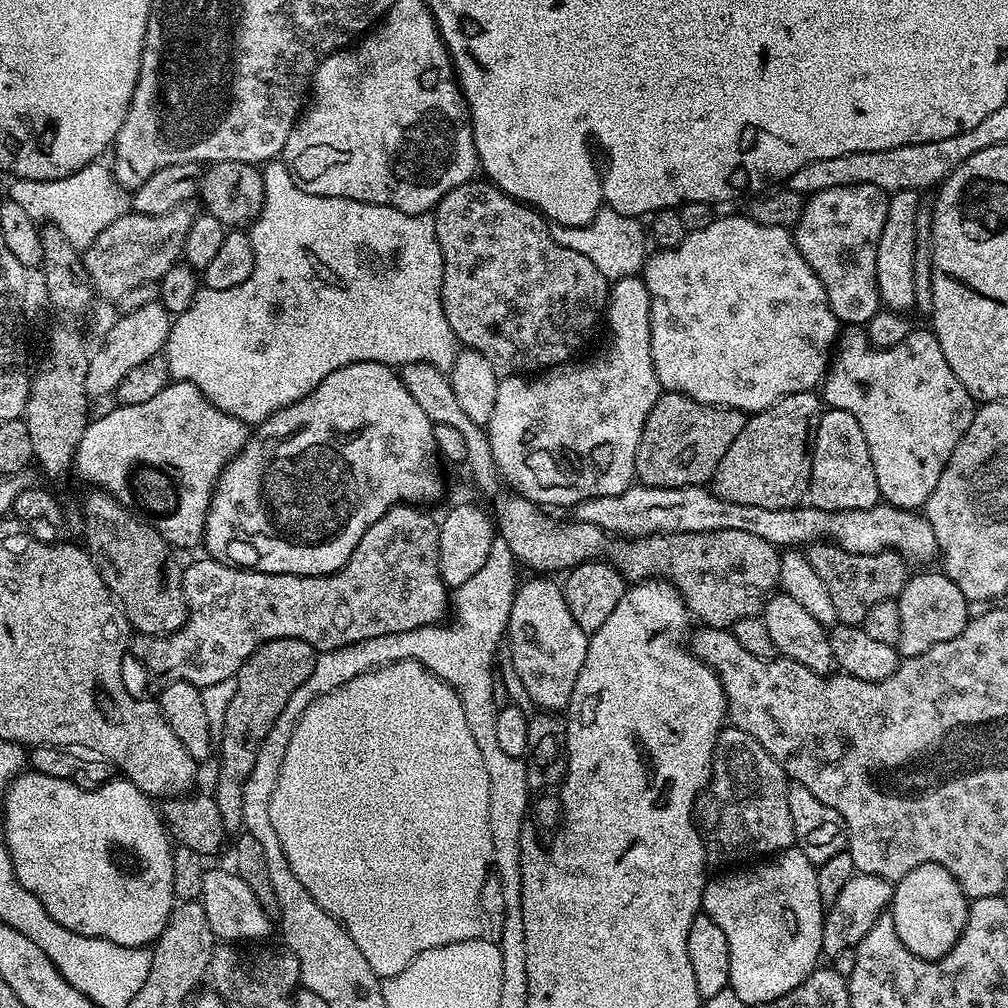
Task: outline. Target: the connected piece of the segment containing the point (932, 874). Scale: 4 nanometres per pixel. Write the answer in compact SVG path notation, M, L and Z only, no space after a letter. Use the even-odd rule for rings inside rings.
M937 864L914 866L910 874L895 881L892 889L890 915L902 946L910 954L918 954L923 960L937 960L951 950L958 942L968 925L969 899L958 886L958 882L946 870Z

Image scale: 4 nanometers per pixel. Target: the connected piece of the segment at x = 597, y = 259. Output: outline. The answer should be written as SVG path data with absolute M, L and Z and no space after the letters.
M607 206L601 207L601 212L591 217L586 226L578 226L577 228L562 228L559 226L552 228L552 237L554 242L558 242L562 246L566 246L570 250L578 250L578 254L586 254L586 258L590 258L590 262L594 262L594 266L598 266L598 270L602 270L602 274L608 281L615 282L626 278L627 276L635 276L643 269L646 259L646 251L644 252L644 240L646 244L646 228L644 228L639 219L634 216L623 216Z

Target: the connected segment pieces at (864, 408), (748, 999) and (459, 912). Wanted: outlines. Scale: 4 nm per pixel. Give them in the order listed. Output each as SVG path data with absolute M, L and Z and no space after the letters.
M845 327L839 333L838 347L835 349L834 359L822 381L823 388L822 400L828 408L841 408L854 414L854 418L858 418L858 426L862 426L862 435L865 436L866 446L870 450L870 462L874 462L874 478L878 478L881 501L892 505L893 508L923 509L930 494L934 494L934 486L938 486L938 478L942 478L942 470L946 466L946 462L950 462L950 454L954 454L954 446L958 446L962 434L966 434L966 430L970 430L970 422L978 407L977 401L973 400L971 394L966 390L966 386L962 386L962 382L958 382L958 374L954 374L954 370L950 370L950 362L946 362L946 354L942 354L942 346L938 346L938 338L934 333L931 330L924 330L924 332L913 330L906 339L894 346L873 348L868 342L868 334L863 327Z
M786 848L753 864L756 865L752 869L728 872L725 876L713 875L704 886L700 906L703 915L714 918L714 923L722 926L722 934L726 934L726 942L730 946L728 987L742 998L746 1006L762 1006L774 998L782 998L782 994L790 994L794 986L816 971L824 950L822 926L826 905L818 898L817 865L812 864L799 848Z
M394 660L390 664L373 667L372 671L363 672L358 678L348 680L342 686L322 694L314 702L310 702L310 706L306 706L306 710L300 715L300 720L296 724L296 729L292 731L290 746L286 746L286 758L282 758L282 770L278 770L278 782L274 786L274 794L270 798L268 807L270 823L278 833L278 842L282 842L282 854L286 854L286 862L290 862L292 874L298 878L298 882L302 882L302 886L306 886L310 898L314 898L314 902L318 902L318 906L322 906L322 910L329 912L334 919L344 925L350 938L354 938L354 946L358 946L358 950L362 950L362 958L366 958L366 962L370 962L370 970L374 970L381 978L397 976L399 972L406 970L406 966L410 966L410 962L414 962L414 958L418 958L418 954L422 954L426 950L434 950L438 946L450 946L454 942L478 940L485 935L484 912L480 909L480 895L484 892L484 883L488 880L488 872L490 876L494 857L492 854L492 831L490 830L490 764L484 760L487 760L486 754L482 750L478 750L478 742L474 742L474 738L470 734L470 726L466 722L466 710L462 706L458 694L445 680L438 679L432 673L431 668L423 668L416 660Z

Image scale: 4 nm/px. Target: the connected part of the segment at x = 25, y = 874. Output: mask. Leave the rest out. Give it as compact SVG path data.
M25 770L9 784L8 793L2 797L2 804L4 804L2 835L6 838L6 846L12 859L16 880L26 890L30 890L30 894L34 894L38 902L42 902L42 906L46 906L46 914L50 914L54 922L66 926L66 930L74 934L102 938L118 946L148 948L155 945L156 939L162 934L172 909L176 907L178 901L174 890L174 862L172 861L174 844L157 805L156 808L152 805L155 804L153 797L147 796L137 784L131 784L129 780L123 778L113 778L108 783L99 786L85 786L62 778L50 778L50 774Z

